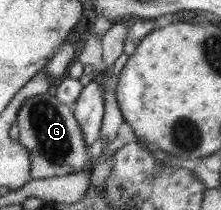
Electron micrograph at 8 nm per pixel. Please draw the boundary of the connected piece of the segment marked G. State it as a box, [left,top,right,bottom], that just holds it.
[17,93,90,180]

